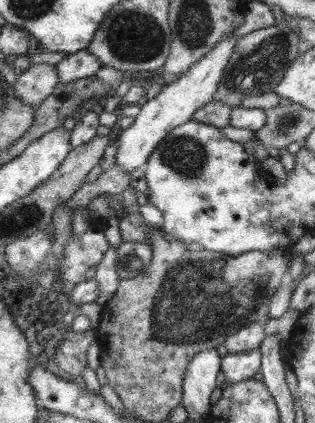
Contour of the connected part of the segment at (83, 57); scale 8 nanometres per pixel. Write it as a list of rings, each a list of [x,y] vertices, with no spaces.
[[[88,49],[69,55],[65,60],[56,64],[60,82],[75,82],[76,80],[94,76],[104,65]]]

